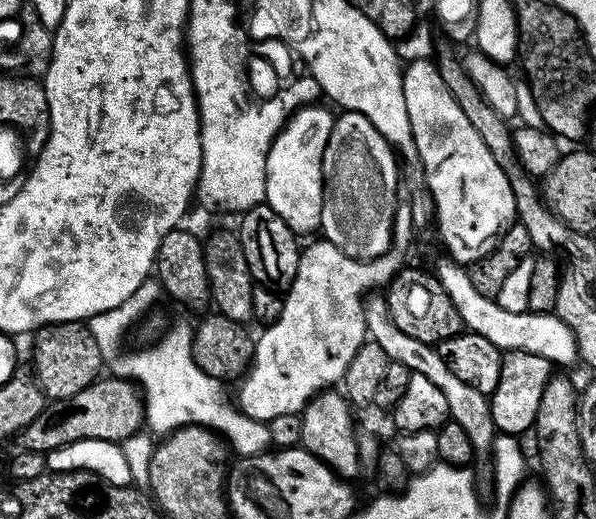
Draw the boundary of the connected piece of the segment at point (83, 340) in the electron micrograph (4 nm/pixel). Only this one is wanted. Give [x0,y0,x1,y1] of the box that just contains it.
[32,320,104,402]

